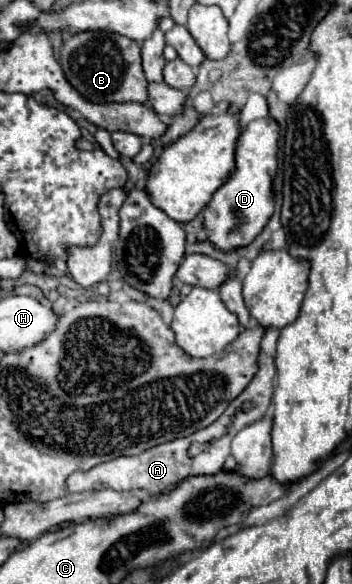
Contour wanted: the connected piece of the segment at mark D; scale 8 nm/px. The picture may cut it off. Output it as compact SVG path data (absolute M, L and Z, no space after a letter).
M263 117L251 121L239 141L237 141L237 167L229 181L219 187L203 209L205 229L209 241L223 249L233 251L237 247L249 245L273 215L273 177L277 173L277 143L279 143L279 123L273 117Z

